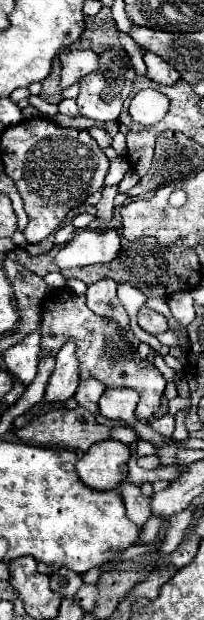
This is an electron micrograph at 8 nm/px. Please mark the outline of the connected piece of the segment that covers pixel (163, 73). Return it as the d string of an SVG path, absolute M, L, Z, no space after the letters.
M146 53L144 55L144 63L146 63L146 77L152 79L154 83L174 85L180 79L178 71L174 67L170 67L164 59L160 59L154 53Z

